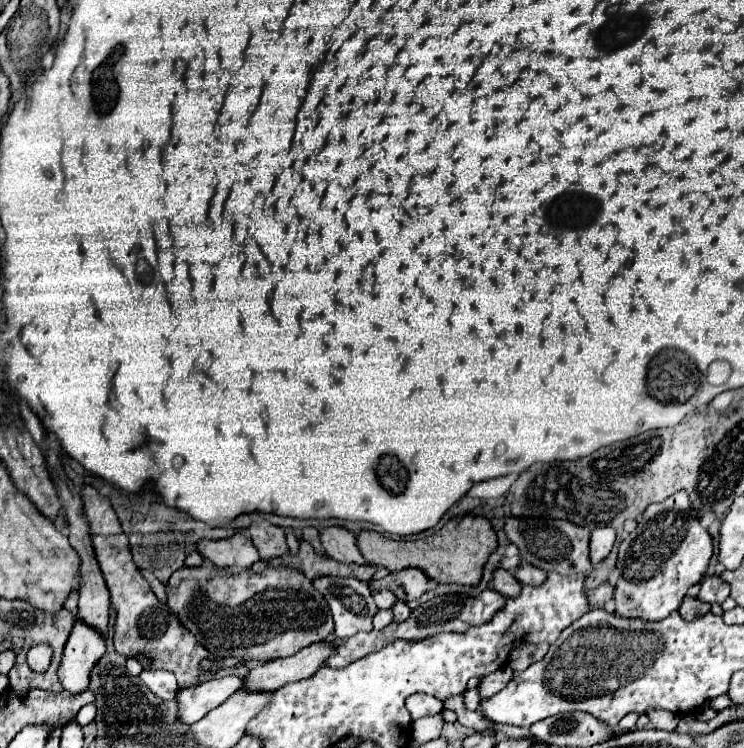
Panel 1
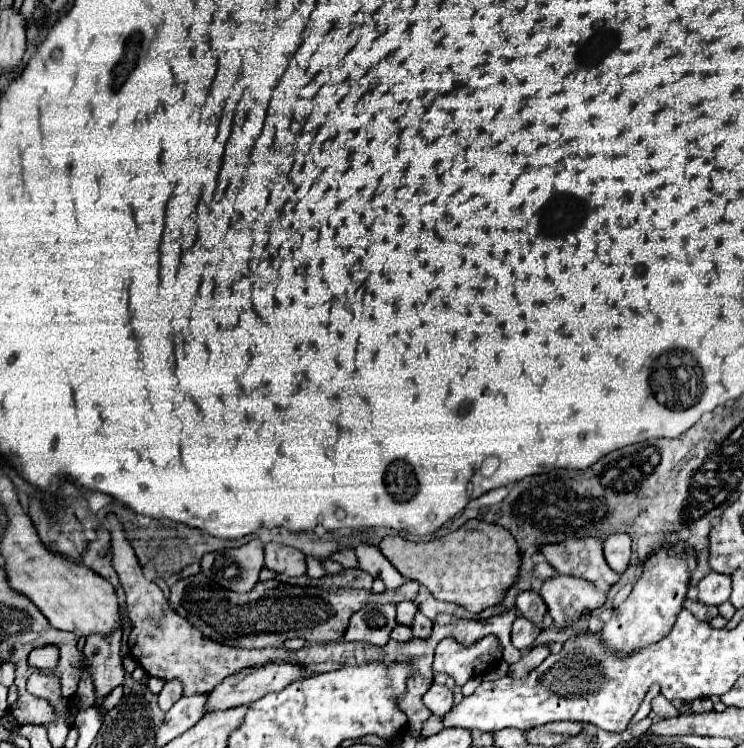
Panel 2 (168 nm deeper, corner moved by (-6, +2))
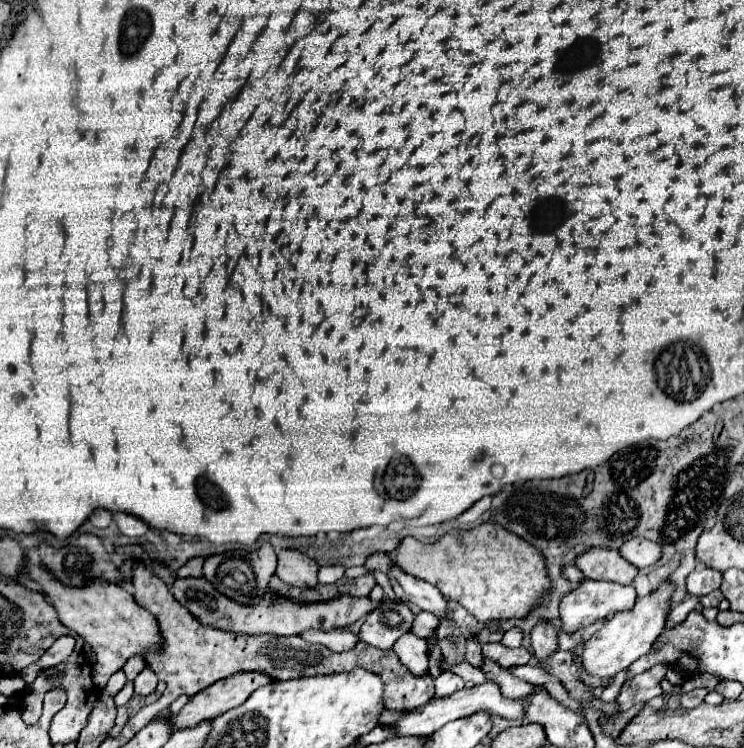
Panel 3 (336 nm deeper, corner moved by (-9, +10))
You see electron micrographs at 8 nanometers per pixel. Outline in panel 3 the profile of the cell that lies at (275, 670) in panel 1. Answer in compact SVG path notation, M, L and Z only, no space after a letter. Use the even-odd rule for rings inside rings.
M263 672L233 674L195 694L177 714L171 716L171 720L175 728L197 726L203 720L213 720L219 714L243 704L259 686L265 686L269 682L271 678Z

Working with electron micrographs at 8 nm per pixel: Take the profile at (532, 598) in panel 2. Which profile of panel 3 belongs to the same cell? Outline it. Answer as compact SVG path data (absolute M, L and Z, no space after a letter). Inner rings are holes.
M539 620L531 632L531 644L539 660L547 658L557 648L557 628L549 620Z

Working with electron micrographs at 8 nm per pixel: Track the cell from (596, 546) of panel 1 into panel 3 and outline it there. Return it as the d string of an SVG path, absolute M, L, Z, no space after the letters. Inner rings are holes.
M629 538L621 544L619 554L637 568L649 568L661 558L661 546L647 540L647 538Z

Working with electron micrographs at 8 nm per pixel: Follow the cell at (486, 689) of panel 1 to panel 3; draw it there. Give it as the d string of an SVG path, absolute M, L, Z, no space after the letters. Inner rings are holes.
M583 580L577 590L571 590L563 594L561 604L559 604L559 614L561 614L561 630L565 634L573 634L581 626L589 626L595 620L607 618L619 610L629 610L635 604L635 588L633 586L623 586L617 582L605 582L605 580Z

